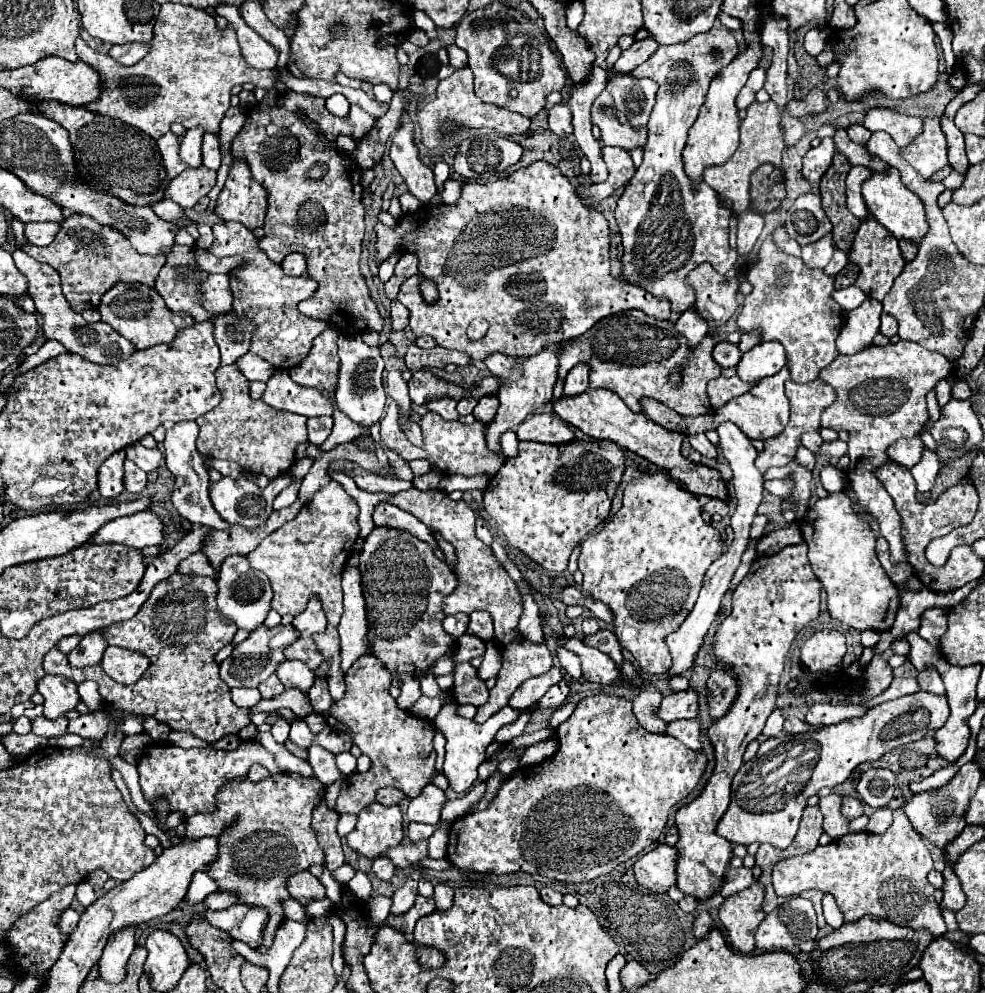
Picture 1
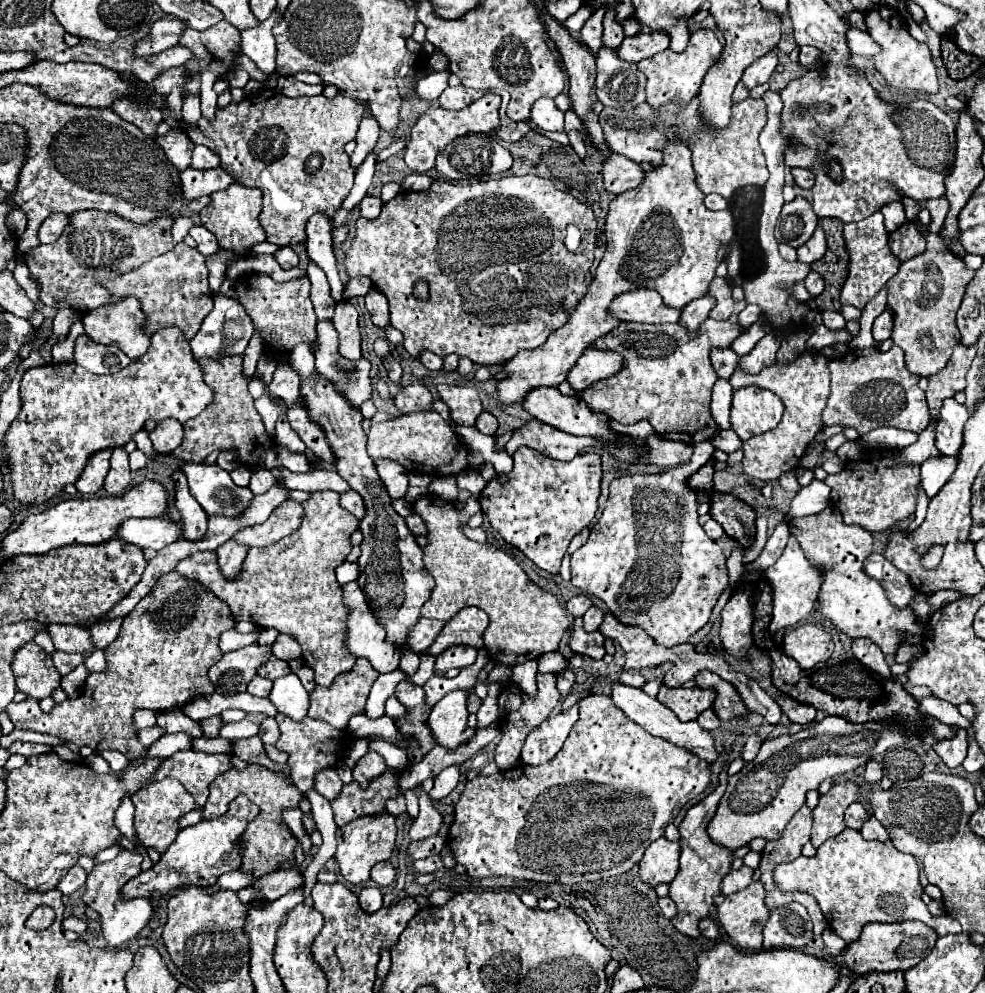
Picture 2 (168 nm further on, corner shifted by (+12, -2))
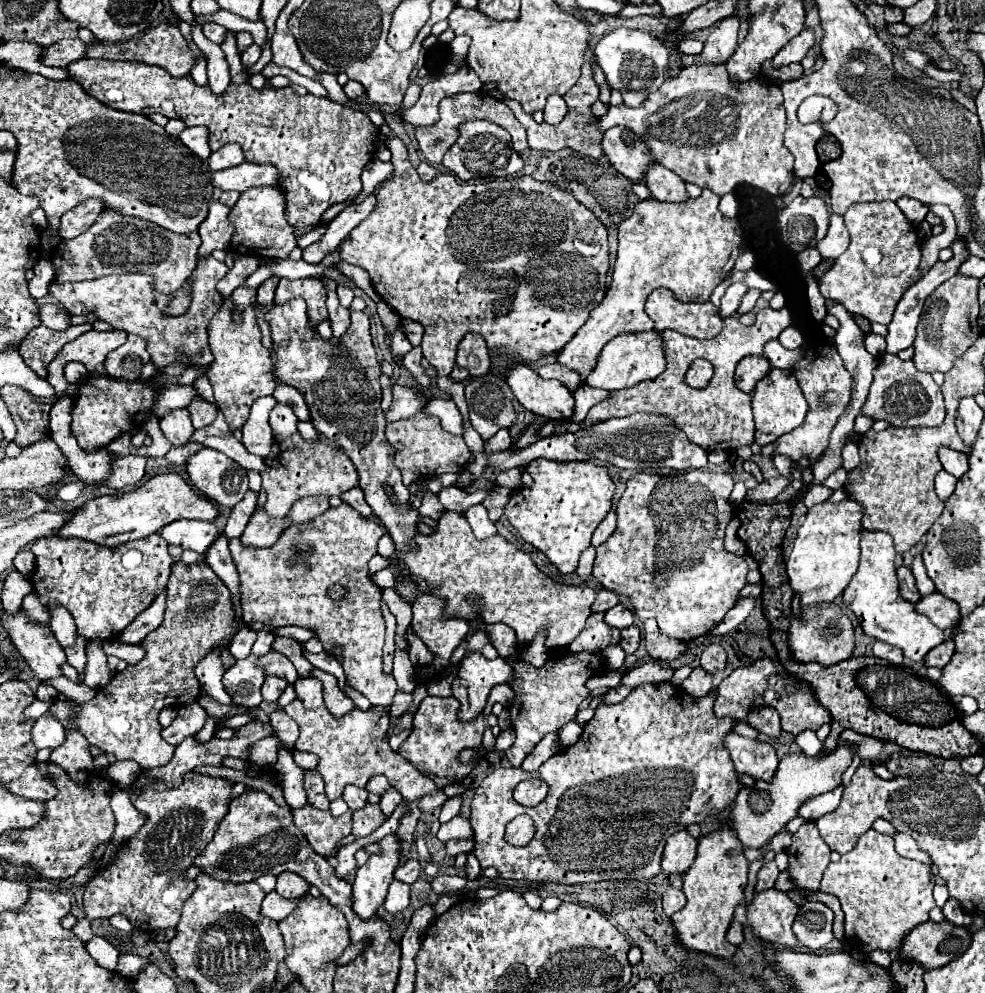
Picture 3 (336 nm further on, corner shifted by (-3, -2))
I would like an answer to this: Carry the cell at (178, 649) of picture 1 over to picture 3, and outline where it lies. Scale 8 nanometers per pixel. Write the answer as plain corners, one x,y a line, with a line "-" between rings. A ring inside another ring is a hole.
178,561
172,565
172,575
166,585
164,621
140,643
142,649
146,649
144,659
116,673
112,681
86,703
56,699
50,715
58,705
60,723
66,731
80,731
90,745
116,755
116,759
132,759
140,767
160,767
172,759
174,747
160,735
162,725
158,723
158,713
164,707
194,703
200,697
200,681
194,669
206,655
220,651
224,669
236,663
228,645
242,627
244,623
236,621
232,595
224,581
206,563
186,565

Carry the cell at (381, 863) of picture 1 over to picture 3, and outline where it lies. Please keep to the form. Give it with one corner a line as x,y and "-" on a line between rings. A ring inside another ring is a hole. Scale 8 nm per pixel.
408,859
404,861
396,871
394,871
394,879
398,881
404,881
404,883
414,883
420,875
420,863
416,859

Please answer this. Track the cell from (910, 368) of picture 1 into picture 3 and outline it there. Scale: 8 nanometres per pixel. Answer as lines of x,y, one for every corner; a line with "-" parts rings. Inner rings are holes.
884,353
878,357
878,365
874,369
874,381
870,385
868,399
862,407
862,415
878,421
886,421
892,427
936,427
944,421
944,401
940,387
932,381
930,373
920,373
914,367
914,361
902,361
898,355

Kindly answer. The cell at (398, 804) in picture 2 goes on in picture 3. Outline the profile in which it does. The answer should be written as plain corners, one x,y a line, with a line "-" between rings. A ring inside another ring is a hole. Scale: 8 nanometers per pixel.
440,789
436,795
426,795
426,797
422,797
422,799
420,799
420,803
418,803
418,805
420,805
420,811
422,811
424,815
434,813
434,811
442,805
444,797
446,797
446,795
444,795
444,791
442,791
442,789

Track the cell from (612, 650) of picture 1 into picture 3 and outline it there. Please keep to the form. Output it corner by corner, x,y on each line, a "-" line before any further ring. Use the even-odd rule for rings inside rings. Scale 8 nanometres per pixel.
592,613
586,619
584,631
568,647
572,653
600,653
610,645
620,643
620,631
604,623
604,613

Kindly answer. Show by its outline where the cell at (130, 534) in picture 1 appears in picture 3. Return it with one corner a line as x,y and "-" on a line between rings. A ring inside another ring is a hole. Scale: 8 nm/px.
192,519
172,521
164,525
158,533
168,545
180,545
182,549
192,549
198,553
206,553
216,535
220,535
220,531
212,521
192,521

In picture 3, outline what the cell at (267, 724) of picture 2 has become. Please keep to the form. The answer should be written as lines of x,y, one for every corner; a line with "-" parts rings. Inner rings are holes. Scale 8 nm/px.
282,709
274,711
270,715
270,721
272,721
272,727
276,731
276,737
282,743
286,743
288,747
294,747
294,743
298,739
298,725
296,725
296,721
292,721

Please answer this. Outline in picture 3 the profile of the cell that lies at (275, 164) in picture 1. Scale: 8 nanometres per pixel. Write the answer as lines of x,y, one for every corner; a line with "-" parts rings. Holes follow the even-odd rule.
78,59
66,67
70,79
78,81
82,89
104,105
128,113
152,115
160,113
168,119
182,119
188,127
204,125
210,131
210,149
216,151
228,143
238,143
244,151
244,159
248,163
272,165
278,169
278,189
286,197
286,219
296,229
310,229
320,225
322,215
336,203
346,203
354,199
362,191
360,175
366,163
374,157
374,141
378,135
376,125
370,121
366,113
354,111
350,107
338,105
326,97
316,97
312,93
298,95
292,89
272,89
266,85
262,91
256,91
248,83
230,85
224,95
212,95
208,87
198,87
192,77
172,79
160,67
148,67
144,63
134,61
104,61
104,59

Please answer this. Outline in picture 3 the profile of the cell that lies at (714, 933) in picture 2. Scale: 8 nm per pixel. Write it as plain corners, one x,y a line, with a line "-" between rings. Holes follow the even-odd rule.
732,921
730,927
728,927
728,933
726,933
726,939
728,943
732,945
740,945
744,941
744,935
742,935
742,925
738,921

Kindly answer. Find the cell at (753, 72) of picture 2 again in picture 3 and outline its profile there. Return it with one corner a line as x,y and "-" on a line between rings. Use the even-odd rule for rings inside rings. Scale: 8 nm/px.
804,29
796,39
786,43
778,55
774,55
772,65
774,67
784,67
788,63
798,63
804,59
806,51
814,45
814,33
810,29

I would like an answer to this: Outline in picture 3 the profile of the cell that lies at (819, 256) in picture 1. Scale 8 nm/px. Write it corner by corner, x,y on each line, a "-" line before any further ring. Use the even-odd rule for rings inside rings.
830,215
830,229
826,237
818,243
818,251
824,259
838,259
846,251
850,243
848,231
844,227
844,219
840,215

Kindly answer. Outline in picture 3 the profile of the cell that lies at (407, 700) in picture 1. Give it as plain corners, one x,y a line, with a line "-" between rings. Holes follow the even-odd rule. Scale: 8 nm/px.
428,695
420,703
414,723
412,723
412,731
400,747
400,755
404,759
408,759
420,773
428,775
440,789
448,783
460,783
474,769
476,763
464,765
464,763
458,763
456,757
466,747
472,747
472,749
480,747
484,729
490,725
496,725
494,715
492,715
492,723
490,723
490,715
488,717
478,715
472,723
460,723
456,719
456,707
458,707
458,703
454,697
444,699
444,697
430,697

